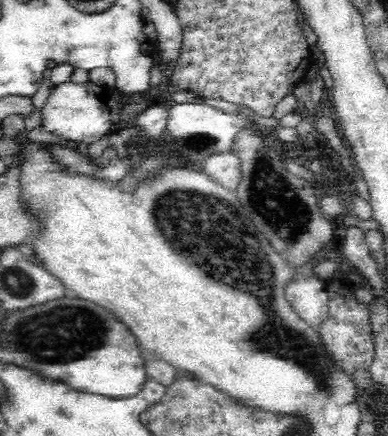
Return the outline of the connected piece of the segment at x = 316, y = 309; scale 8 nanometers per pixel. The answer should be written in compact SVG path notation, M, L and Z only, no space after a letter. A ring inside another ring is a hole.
M304 277L291 281L286 287L285 295L299 317L310 326L319 328L328 318L329 294L325 280Z

